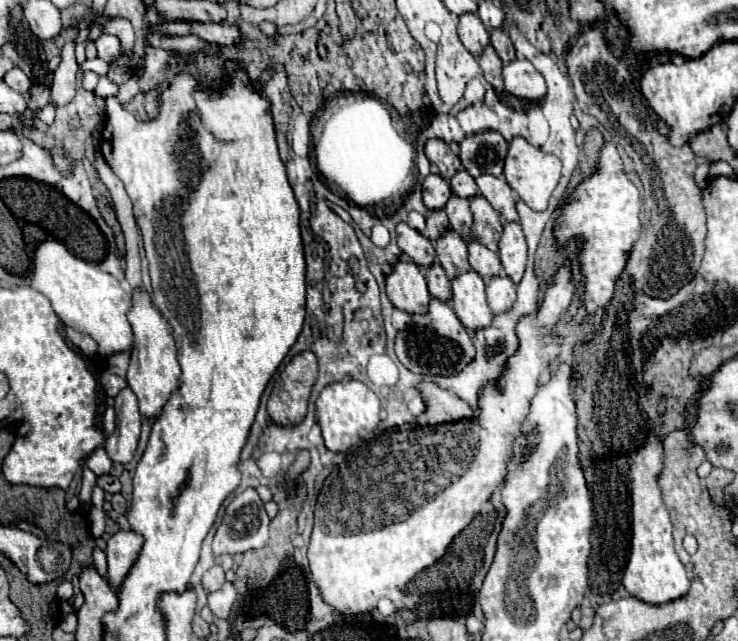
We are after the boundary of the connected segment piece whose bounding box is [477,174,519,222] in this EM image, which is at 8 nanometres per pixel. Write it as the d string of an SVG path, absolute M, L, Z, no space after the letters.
M481 174L477 178L477 186L481 190L481 194L489 200L489 204L501 212L503 220L507 222L517 222L517 210L515 210L515 198L513 198L513 190L507 184L507 180L501 176L491 176L491 174Z

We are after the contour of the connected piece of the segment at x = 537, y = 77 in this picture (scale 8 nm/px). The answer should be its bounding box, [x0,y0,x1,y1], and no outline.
[503,58,547,100]

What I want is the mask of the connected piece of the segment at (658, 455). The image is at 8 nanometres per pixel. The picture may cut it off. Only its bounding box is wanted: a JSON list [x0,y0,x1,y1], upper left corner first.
[623,432,691,604]

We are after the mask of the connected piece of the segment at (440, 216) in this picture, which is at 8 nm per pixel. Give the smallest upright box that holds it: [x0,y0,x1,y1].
[423,210,449,240]

